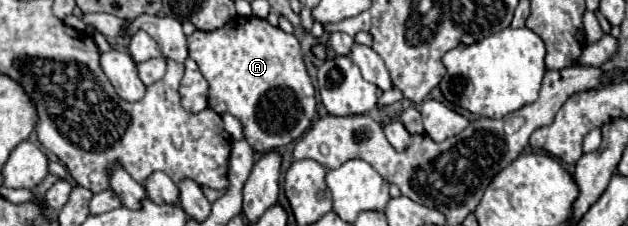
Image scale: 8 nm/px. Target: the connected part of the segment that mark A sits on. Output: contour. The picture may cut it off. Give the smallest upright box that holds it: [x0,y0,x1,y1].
[187,17,315,151]

